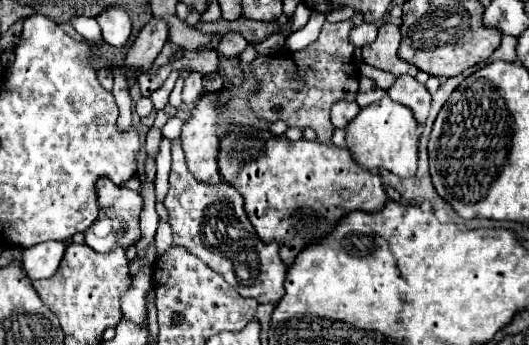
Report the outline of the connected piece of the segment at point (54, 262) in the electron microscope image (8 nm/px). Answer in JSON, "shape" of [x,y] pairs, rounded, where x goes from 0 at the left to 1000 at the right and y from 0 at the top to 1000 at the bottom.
{"shape":[[[81,699],[43,728],[43,774],[55,809],[85,809],[104,797],[123,739],[119,699]]]}

